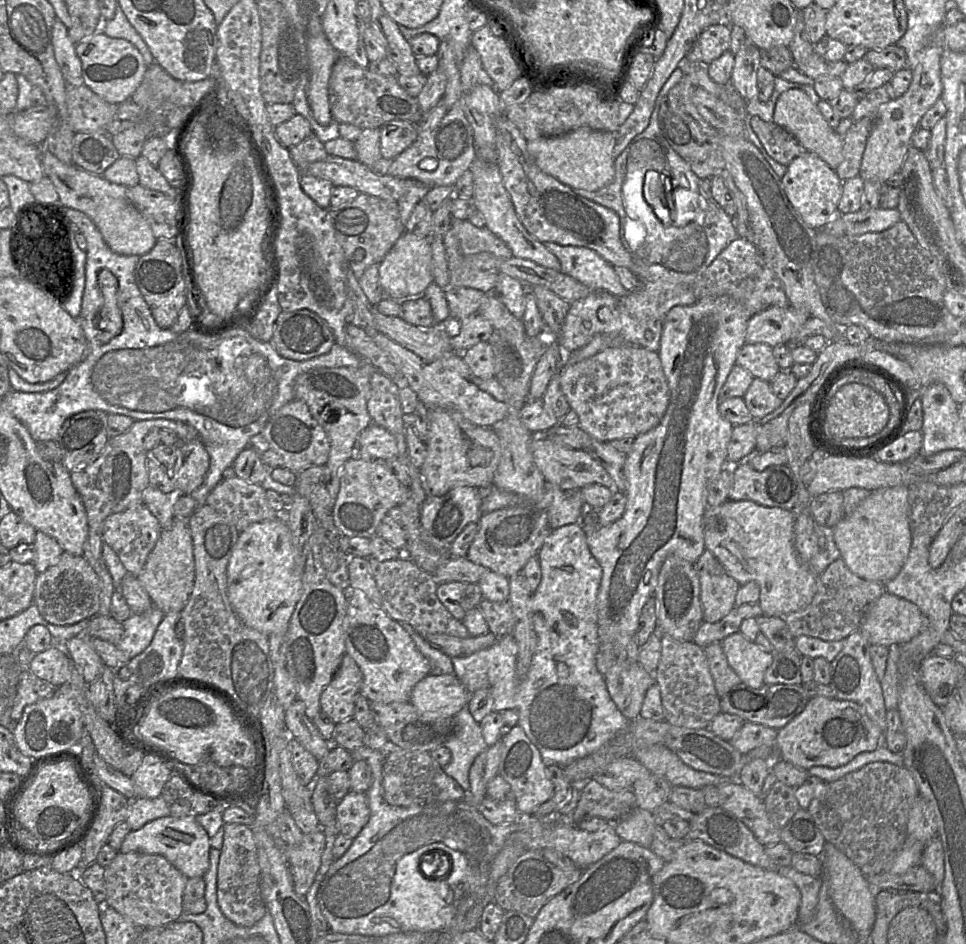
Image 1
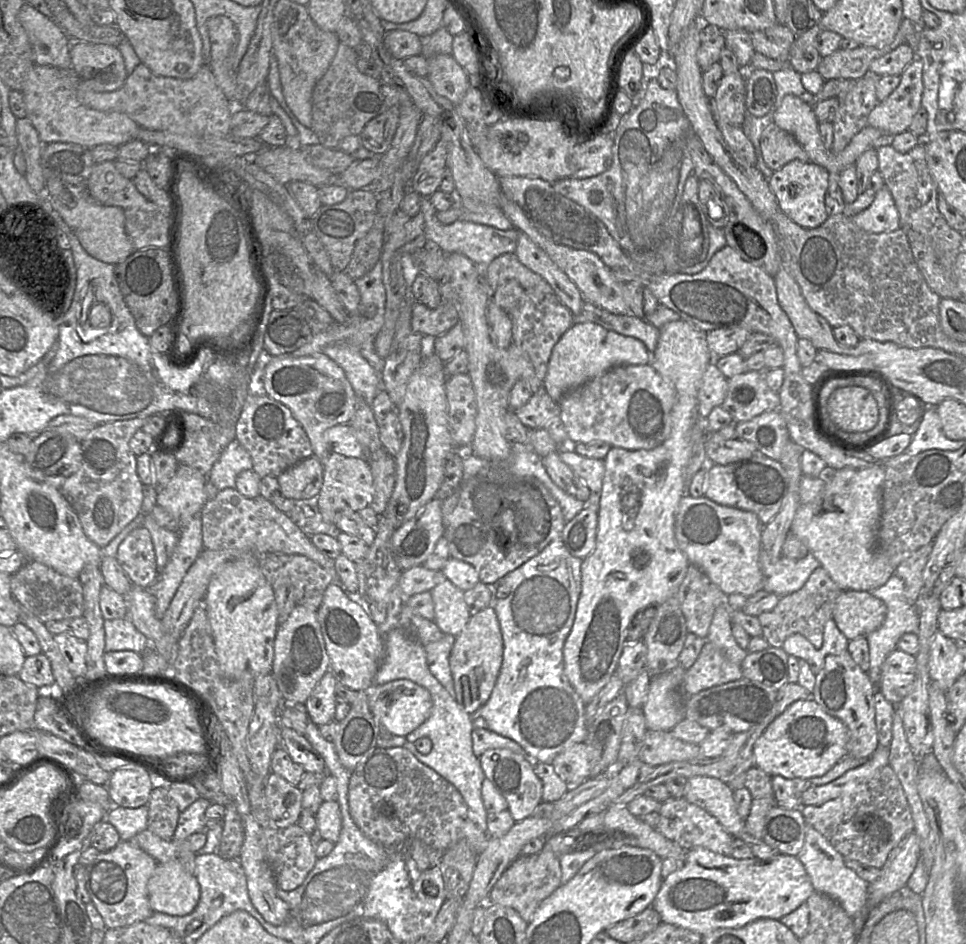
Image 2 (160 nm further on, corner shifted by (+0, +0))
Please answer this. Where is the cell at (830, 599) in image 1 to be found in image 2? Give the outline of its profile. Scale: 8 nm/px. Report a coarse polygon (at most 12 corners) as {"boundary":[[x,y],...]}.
{"boundary":[[823,567],[758,615],[762,637],[782,647],[799,633],[823,643],[843,590]]}

